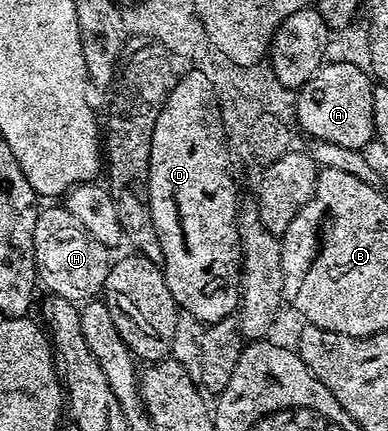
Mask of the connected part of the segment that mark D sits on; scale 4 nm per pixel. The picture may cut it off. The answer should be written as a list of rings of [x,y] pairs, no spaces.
[[[200,69],[191,70],[184,74],[177,85],[173,87],[172,93],[168,95],[167,101],[157,115],[156,125],[152,128],[151,161],[149,163],[148,195],[146,199],[152,211],[153,227],[156,228],[157,235],[160,237],[161,249],[164,252],[161,268],[165,275],[165,283],[169,283],[169,291],[173,291],[173,299],[179,304],[180,310],[200,323],[212,323],[230,317],[241,304],[241,262],[243,252],[239,246],[239,232],[235,222],[237,196],[235,197],[235,181],[231,178],[230,171],[227,170],[226,143],[228,144],[225,140],[219,100],[213,91],[213,83]]]

